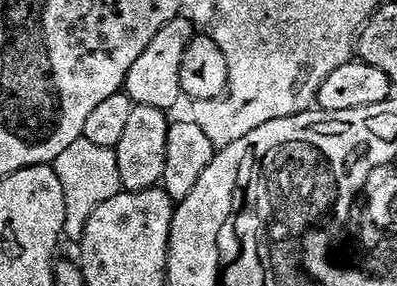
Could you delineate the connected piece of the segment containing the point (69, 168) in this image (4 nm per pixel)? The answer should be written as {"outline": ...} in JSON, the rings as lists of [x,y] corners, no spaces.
{"outline":[[[80,136],[63,154],[53,159],[53,169],[59,178],[59,186],[63,186],[63,206],[65,207],[64,239],[80,241],[87,218],[99,202],[107,202],[114,194],[122,191],[119,182],[119,162],[117,153],[107,146],[99,146],[96,142],[87,142],[85,136]]]}

